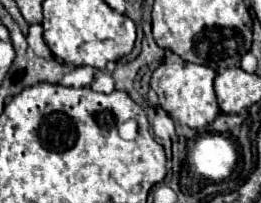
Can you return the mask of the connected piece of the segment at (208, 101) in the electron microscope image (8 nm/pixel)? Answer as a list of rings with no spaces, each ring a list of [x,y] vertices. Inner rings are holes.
[[[167,54],[165,60],[151,76],[151,88],[157,92],[159,106],[179,124],[187,124],[189,128],[203,128],[215,120],[219,114],[219,104],[213,92],[215,72],[209,66],[199,66],[181,60],[177,54]]]

